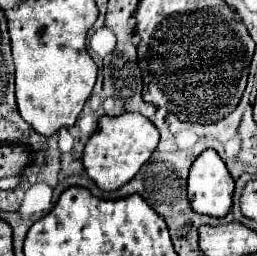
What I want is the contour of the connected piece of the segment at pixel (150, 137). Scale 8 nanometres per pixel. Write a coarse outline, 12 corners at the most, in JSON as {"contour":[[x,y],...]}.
{"contour":[[141,113],[105,115],[85,145],[83,167],[115,191],[159,143]]}

